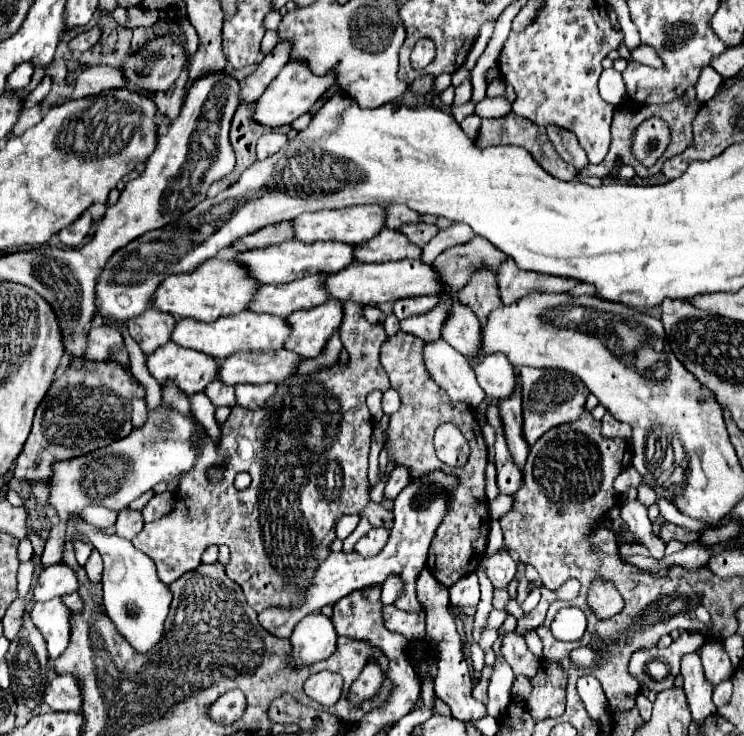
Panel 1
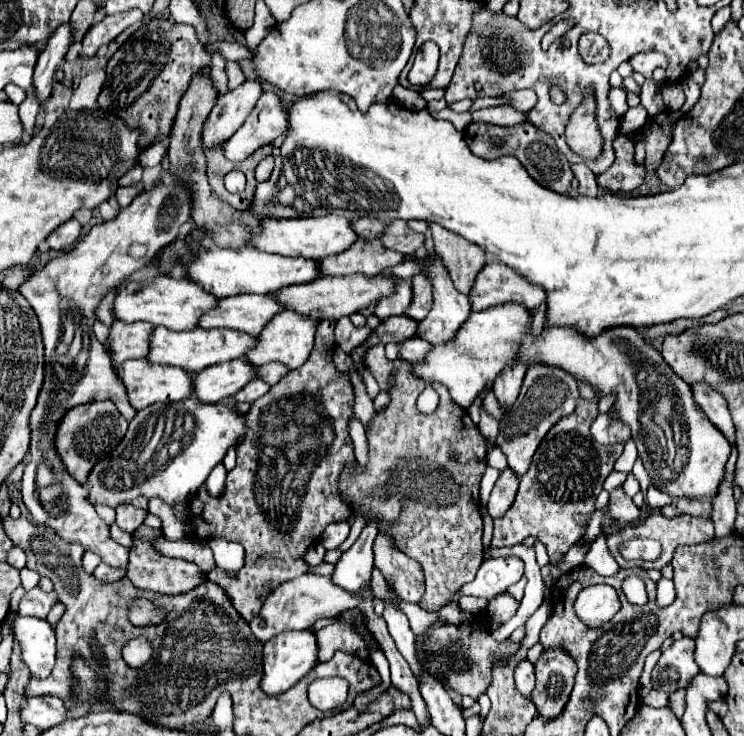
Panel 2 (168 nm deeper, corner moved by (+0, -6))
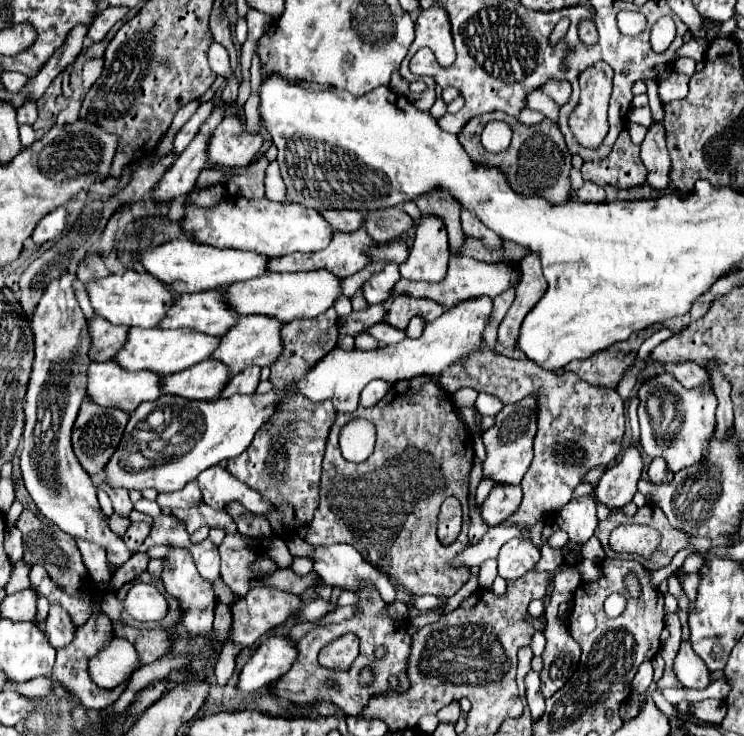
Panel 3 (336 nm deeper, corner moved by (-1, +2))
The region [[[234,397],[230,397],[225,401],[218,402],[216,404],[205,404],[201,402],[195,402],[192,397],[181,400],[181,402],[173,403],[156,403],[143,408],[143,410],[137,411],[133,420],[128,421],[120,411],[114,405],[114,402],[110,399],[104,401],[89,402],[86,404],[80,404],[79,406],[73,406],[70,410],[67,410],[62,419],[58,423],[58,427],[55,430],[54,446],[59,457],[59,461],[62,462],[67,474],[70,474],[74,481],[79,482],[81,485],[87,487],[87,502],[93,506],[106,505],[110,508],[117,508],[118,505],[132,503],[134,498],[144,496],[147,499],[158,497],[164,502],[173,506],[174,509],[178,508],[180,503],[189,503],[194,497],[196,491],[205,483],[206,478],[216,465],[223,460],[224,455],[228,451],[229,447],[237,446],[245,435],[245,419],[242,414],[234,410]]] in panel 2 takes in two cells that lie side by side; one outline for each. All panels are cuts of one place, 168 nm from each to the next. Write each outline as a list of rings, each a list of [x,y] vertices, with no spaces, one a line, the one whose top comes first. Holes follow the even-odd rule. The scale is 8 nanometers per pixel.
[[[190,397],[181,402],[152,404],[137,411],[133,420],[129,421],[129,428],[117,449],[89,470],[85,483],[87,502],[95,507],[106,505],[113,509],[121,504],[132,503],[139,496],[147,499],[158,497],[174,509],[180,503],[189,503],[210,472],[223,460],[229,447],[237,446],[245,435],[245,419],[234,410],[234,402],[234,397],[230,397],[216,404],[205,404],[195,402]]]
[[[110,399],[73,406],[67,410],[55,430],[54,446],[67,474],[85,485],[89,470],[97,462],[115,451],[129,428],[129,421]]]

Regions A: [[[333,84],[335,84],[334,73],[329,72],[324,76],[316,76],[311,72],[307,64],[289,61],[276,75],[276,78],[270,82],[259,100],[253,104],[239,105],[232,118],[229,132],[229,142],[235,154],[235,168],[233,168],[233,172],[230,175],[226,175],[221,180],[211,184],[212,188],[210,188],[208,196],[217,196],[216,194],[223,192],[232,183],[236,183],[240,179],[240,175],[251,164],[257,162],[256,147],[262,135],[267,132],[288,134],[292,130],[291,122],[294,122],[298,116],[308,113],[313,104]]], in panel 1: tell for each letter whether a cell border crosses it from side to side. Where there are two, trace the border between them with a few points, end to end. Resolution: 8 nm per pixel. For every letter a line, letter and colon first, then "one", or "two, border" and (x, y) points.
A: two, border (255, 103), (252, 118), (257, 123), (269, 127), (289, 125)

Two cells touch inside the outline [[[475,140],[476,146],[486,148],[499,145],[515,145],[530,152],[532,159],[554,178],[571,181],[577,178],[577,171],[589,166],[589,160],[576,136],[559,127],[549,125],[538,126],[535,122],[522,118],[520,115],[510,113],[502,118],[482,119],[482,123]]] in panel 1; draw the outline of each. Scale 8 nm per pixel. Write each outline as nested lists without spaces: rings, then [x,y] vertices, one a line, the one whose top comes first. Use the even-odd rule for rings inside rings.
[[[510,113],[502,118],[482,119],[482,123],[475,140],[476,146],[486,148],[499,145],[515,145],[525,148],[530,152],[532,159],[548,172],[554,178],[563,181],[571,181],[577,178],[577,171],[572,164],[568,164],[562,160],[561,156],[556,152],[553,144],[547,136],[546,127],[538,126],[535,122],[522,118],[520,115]]]
[[[553,125],[546,127],[546,131],[550,143],[553,144],[564,162],[572,164],[576,171],[581,171],[589,166],[587,154],[572,132]]]

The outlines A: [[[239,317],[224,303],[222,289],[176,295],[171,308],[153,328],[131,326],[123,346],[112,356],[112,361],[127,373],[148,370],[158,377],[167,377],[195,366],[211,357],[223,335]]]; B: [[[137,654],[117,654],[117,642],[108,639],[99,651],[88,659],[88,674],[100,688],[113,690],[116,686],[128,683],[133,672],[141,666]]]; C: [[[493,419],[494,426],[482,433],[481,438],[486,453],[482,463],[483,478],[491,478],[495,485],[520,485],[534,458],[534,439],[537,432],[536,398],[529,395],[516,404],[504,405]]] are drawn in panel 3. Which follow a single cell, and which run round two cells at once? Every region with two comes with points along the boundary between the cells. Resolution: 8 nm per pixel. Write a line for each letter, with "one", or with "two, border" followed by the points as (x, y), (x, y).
A: two, border (155, 328), (187, 328), (219, 336)
B: one
C: one

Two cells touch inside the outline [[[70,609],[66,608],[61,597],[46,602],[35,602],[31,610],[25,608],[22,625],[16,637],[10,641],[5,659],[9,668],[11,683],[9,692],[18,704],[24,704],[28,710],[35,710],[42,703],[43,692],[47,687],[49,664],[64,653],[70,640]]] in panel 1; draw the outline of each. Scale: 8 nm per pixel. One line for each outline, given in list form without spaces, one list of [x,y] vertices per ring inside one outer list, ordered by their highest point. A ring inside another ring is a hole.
[[[61,597],[46,602],[35,602],[30,610],[31,622],[42,633],[50,663],[64,653],[70,640],[70,609]]]
[[[25,608],[22,625],[16,637],[10,641],[10,646],[5,654],[6,664],[9,668],[11,683],[9,692],[18,704],[24,704],[28,710],[35,710],[42,703],[43,692],[47,687],[47,671],[50,662],[47,657],[46,643],[42,633],[34,626],[30,618],[30,610]]]

